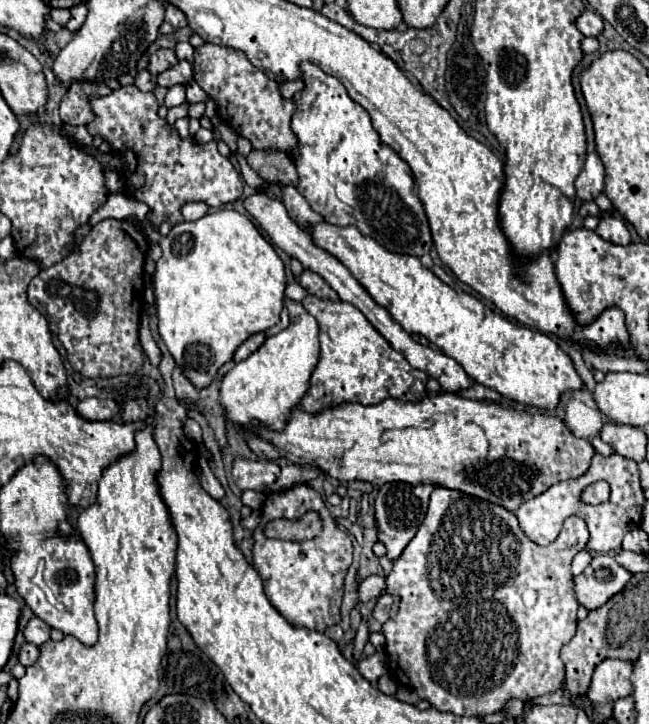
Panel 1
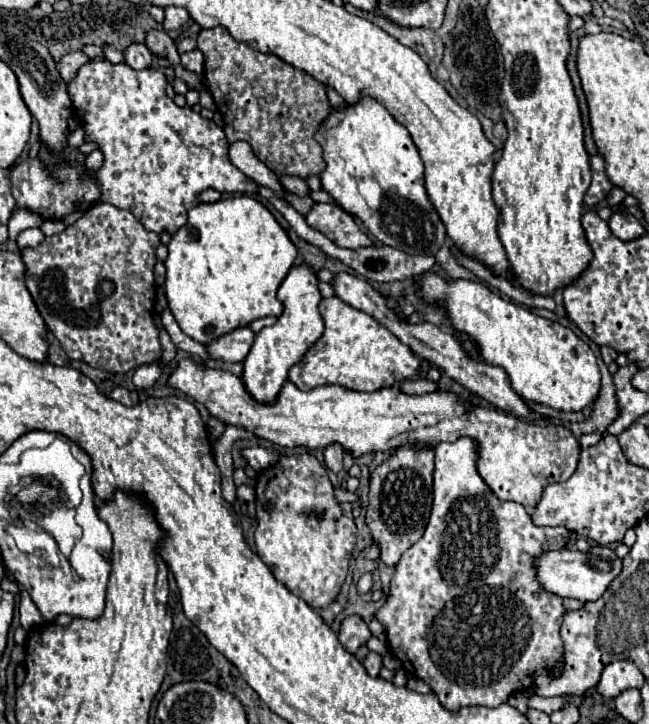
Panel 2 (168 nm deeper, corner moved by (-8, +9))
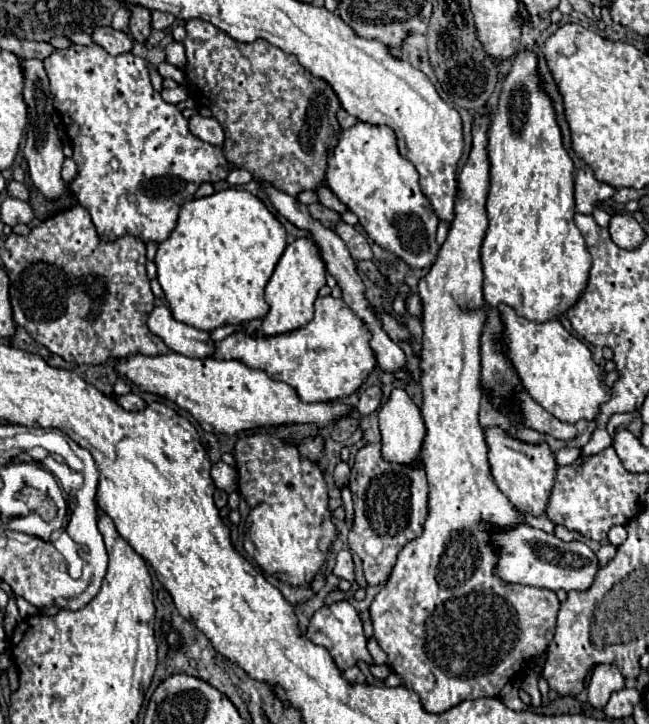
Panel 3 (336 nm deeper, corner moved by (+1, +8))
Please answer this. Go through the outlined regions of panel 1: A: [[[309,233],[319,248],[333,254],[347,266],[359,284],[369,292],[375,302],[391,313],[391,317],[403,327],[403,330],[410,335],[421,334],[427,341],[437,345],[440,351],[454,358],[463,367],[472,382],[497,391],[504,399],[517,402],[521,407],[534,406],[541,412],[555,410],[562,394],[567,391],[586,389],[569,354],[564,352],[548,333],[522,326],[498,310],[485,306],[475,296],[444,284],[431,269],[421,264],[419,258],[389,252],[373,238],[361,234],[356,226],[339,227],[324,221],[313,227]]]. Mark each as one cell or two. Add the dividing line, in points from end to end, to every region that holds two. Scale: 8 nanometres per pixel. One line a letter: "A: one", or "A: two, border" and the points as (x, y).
A: one

